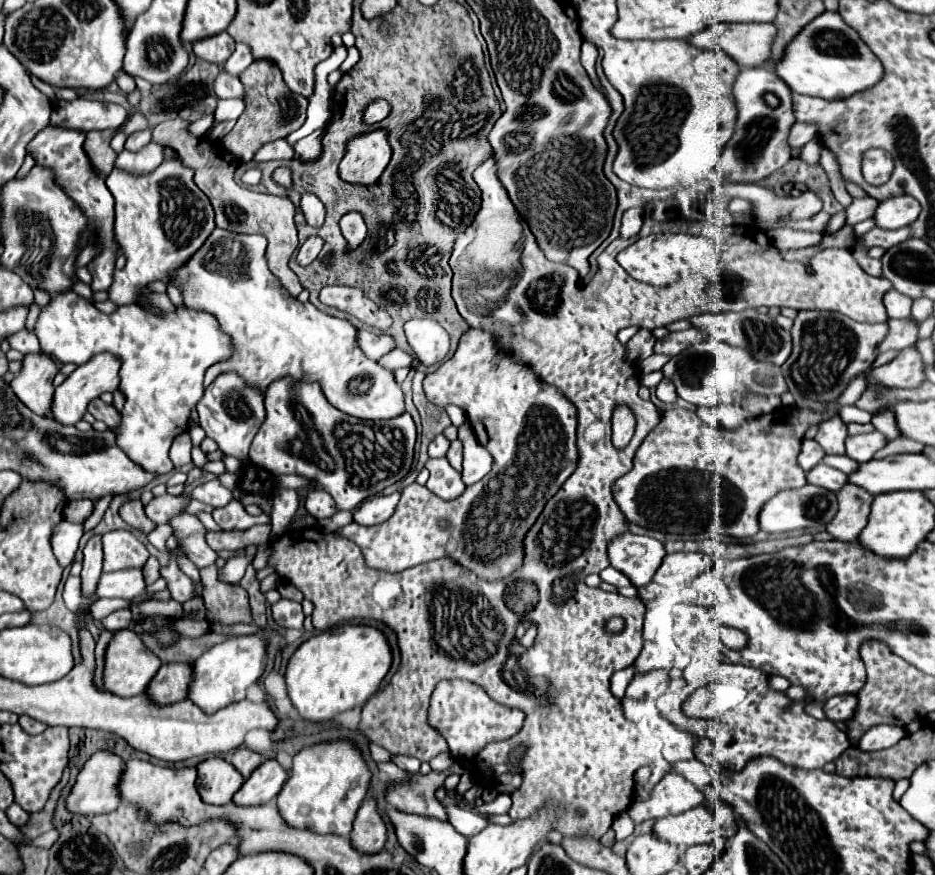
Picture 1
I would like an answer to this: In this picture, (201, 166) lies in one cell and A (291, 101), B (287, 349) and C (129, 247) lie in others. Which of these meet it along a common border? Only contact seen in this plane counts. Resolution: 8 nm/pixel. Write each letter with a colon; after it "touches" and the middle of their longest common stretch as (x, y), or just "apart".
A: touches (228, 152)
B: touches (264, 255)
C: touches (199, 188)

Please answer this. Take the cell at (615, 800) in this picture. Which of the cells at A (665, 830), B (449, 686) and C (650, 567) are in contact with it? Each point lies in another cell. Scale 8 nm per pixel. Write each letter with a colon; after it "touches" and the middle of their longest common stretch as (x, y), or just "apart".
A: apart
B: touches (488, 696)
C: touches (609, 546)

